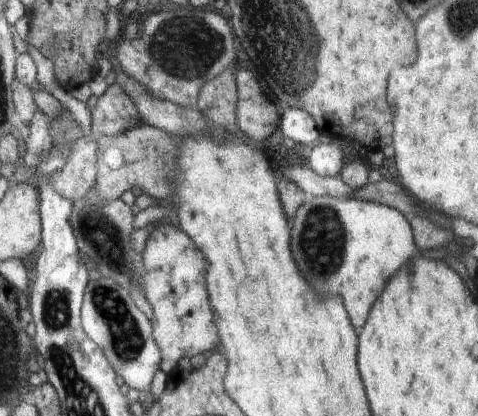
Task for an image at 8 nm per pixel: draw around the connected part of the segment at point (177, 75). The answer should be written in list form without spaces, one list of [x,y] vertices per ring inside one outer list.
[[[182,4],[178,8],[168,8],[148,15],[143,26],[139,26],[141,38],[124,39],[117,47],[119,68],[135,83],[143,84],[157,99],[167,100],[181,107],[195,108],[203,86],[222,74],[226,66],[230,66],[234,60],[232,30],[218,13],[212,12],[212,8],[203,9]]]

